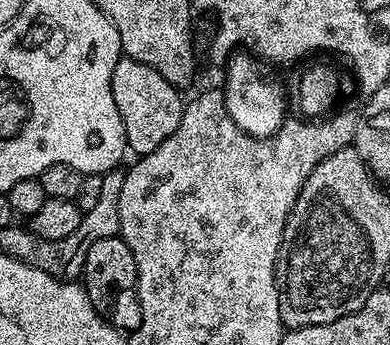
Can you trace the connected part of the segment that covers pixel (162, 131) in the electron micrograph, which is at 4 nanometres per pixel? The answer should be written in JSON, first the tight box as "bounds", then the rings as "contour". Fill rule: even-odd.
{"bounds":[113,55,185,155],"contour":[[[126,55],[120,56],[117,67],[113,67],[113,103],[117,103],[117,111],[121,115],[121,123],[125,127],[127,148],[135,155],[152,153],[177,131],[181,123],[181,115],[185,104],[180,90],[175,89],[153,67],[141,63]]]}

